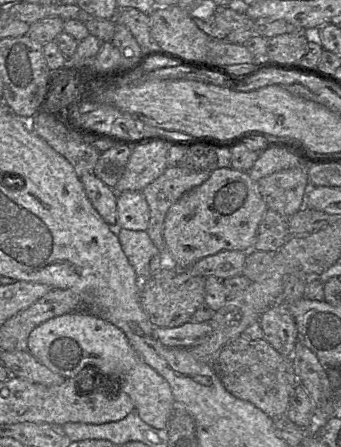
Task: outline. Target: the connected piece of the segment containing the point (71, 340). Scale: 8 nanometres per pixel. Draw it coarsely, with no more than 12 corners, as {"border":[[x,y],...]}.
{"border":[[72,311],[27,344],[64,378],[93,366],[117,379],[145,423],[167,427],[170,385],[123,331]]}

